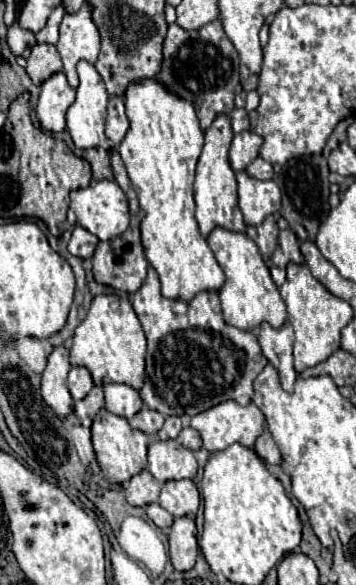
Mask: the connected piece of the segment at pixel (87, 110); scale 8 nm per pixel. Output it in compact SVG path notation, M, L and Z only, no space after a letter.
M87 61L77 63L79 87L77 99L67 109L67 131L79 149L91 149L105 143L107 89L101 75Z

